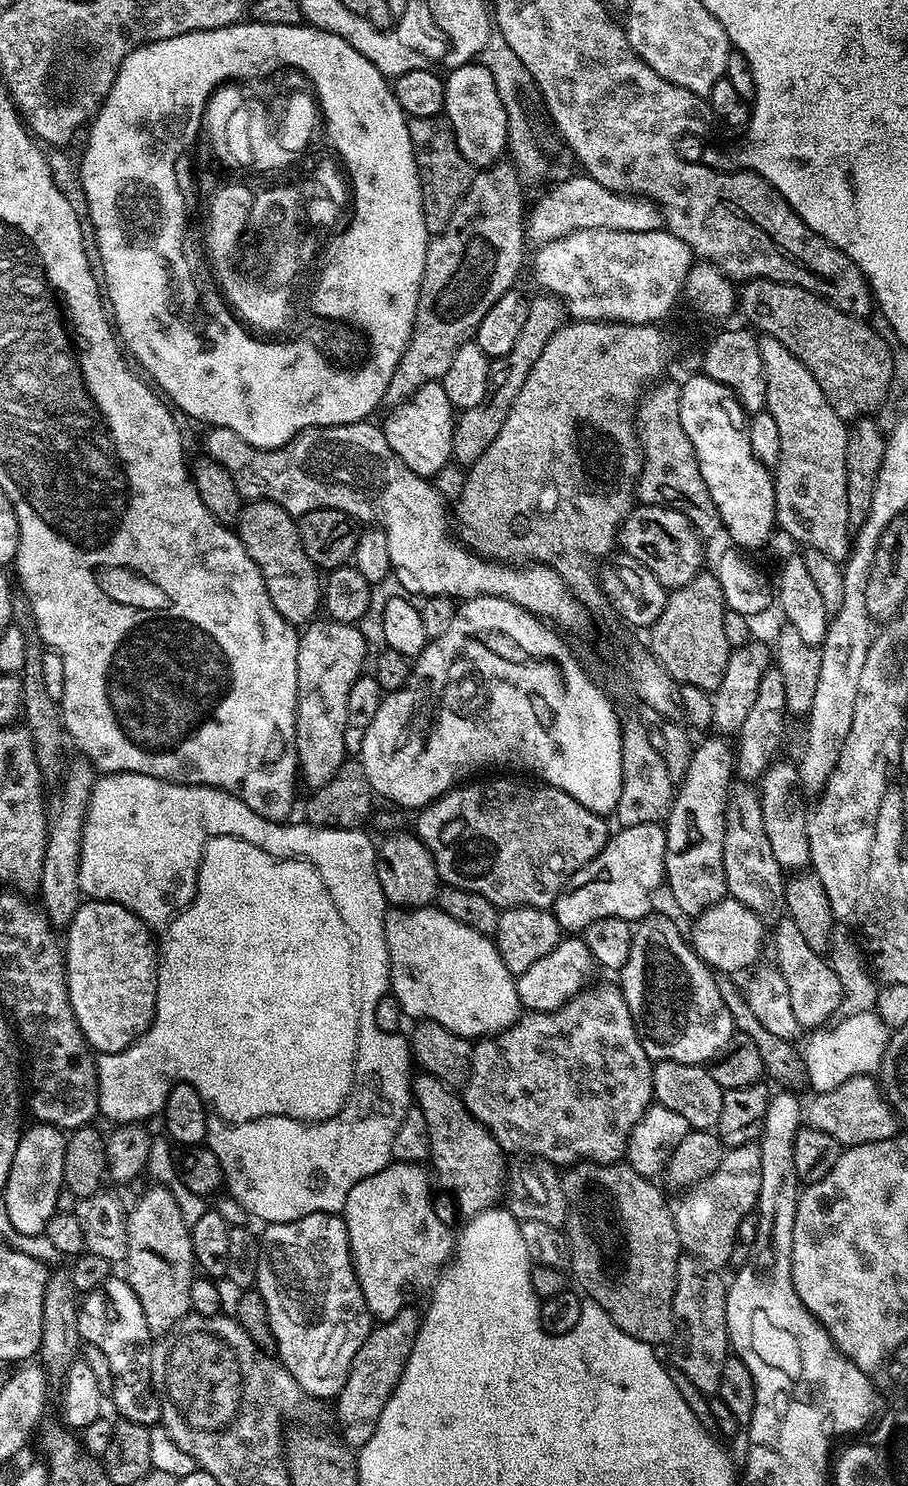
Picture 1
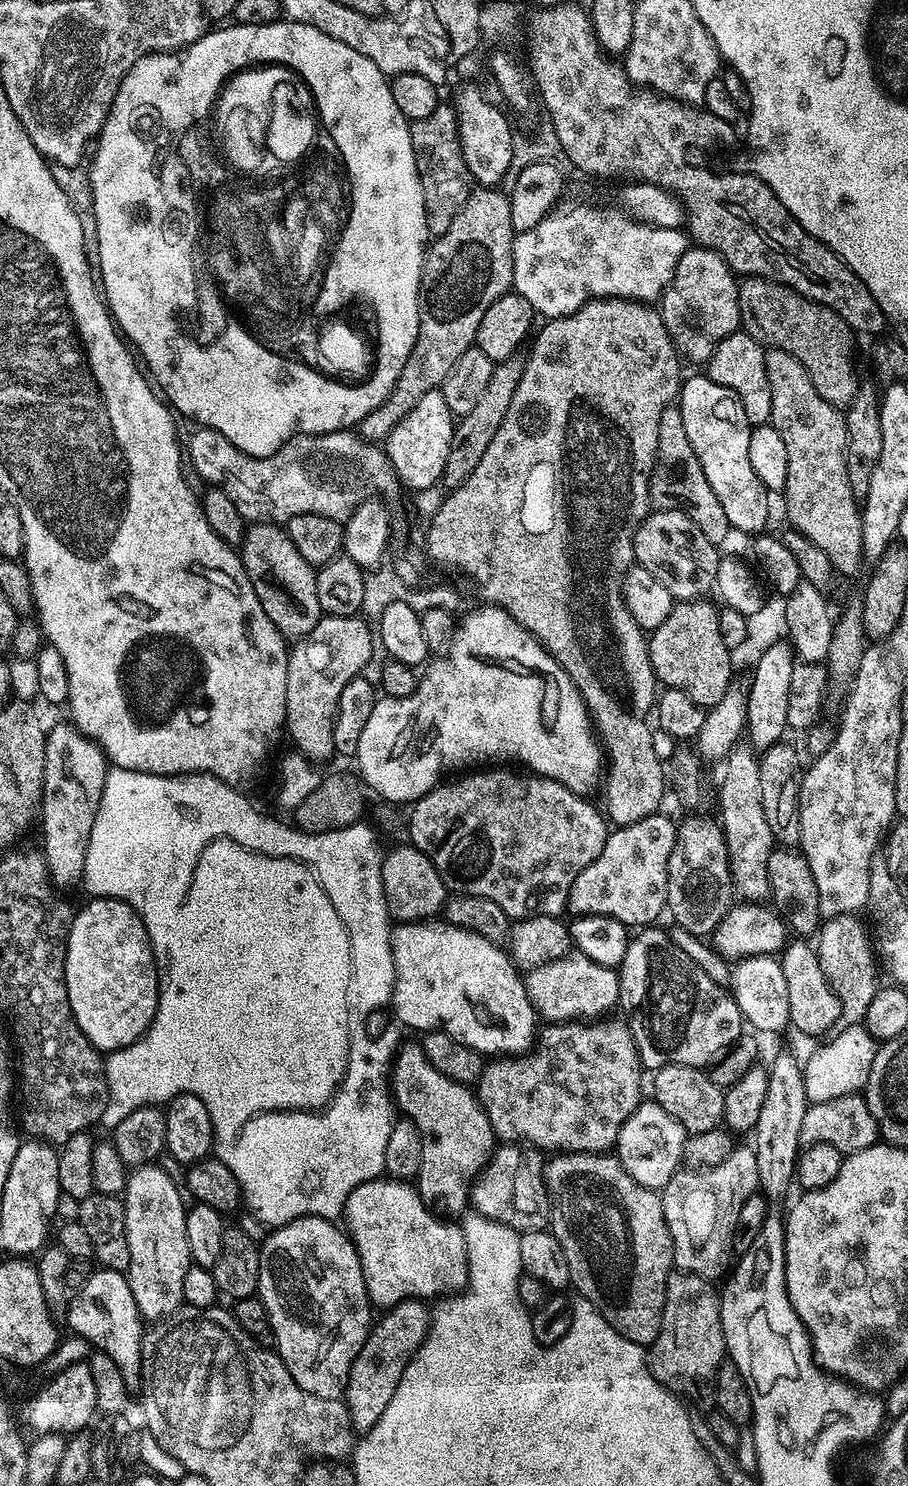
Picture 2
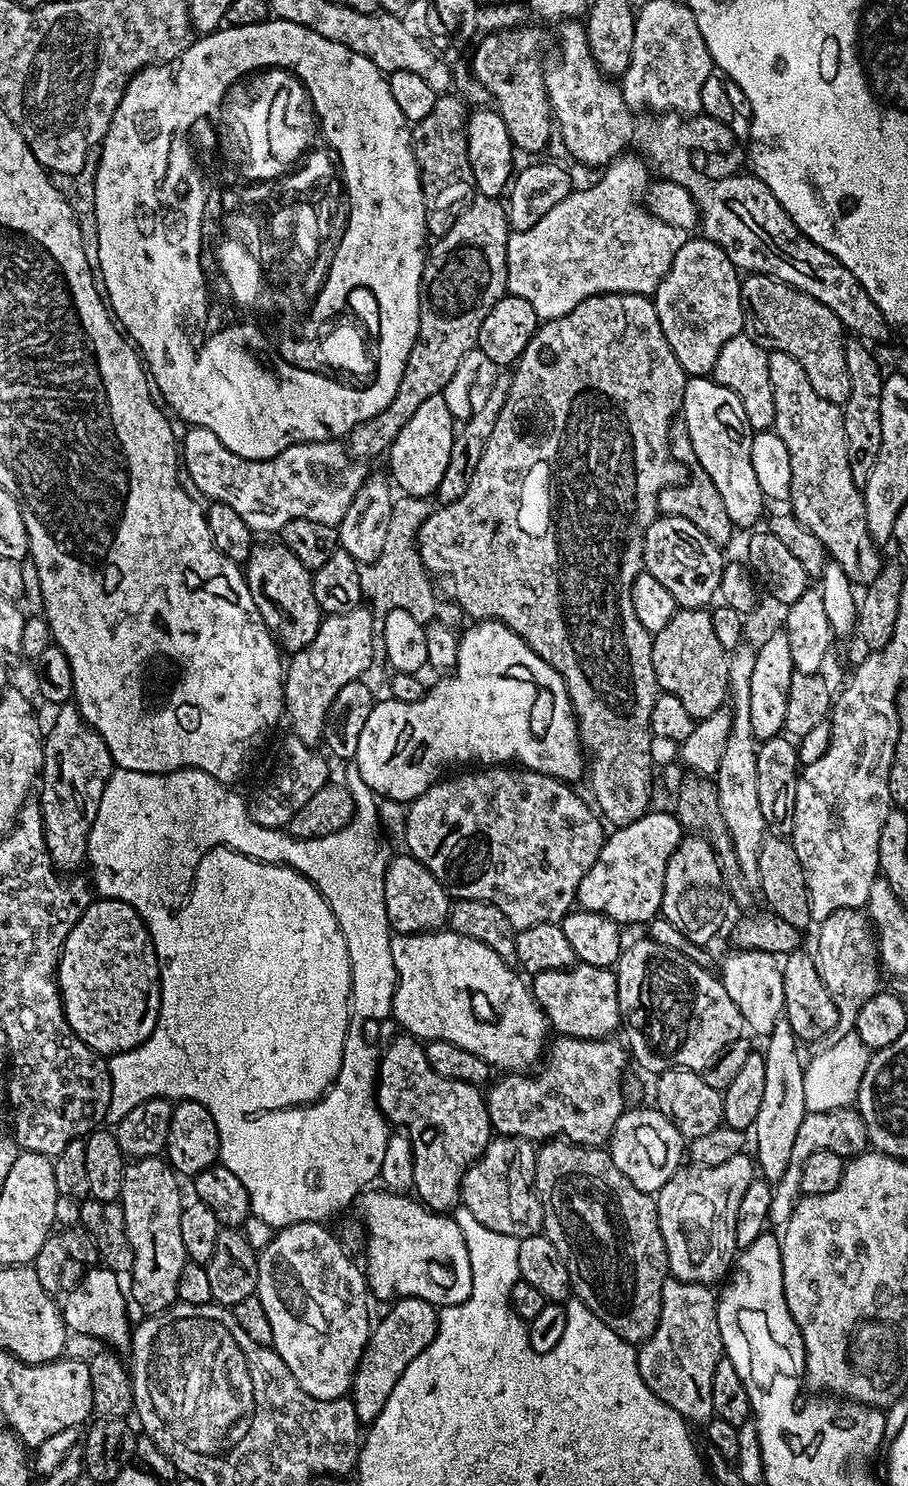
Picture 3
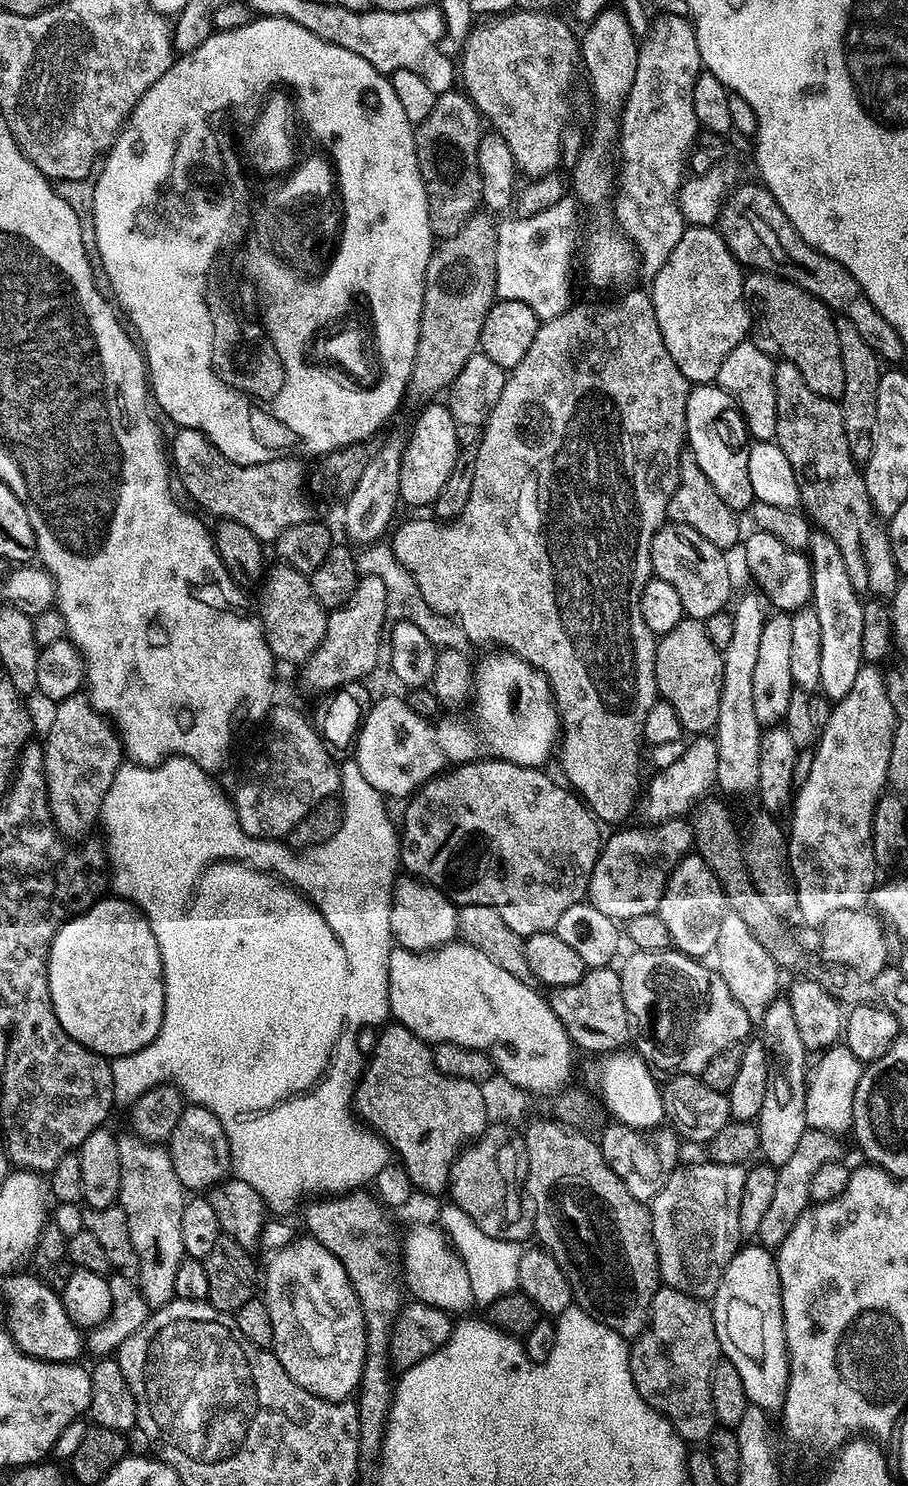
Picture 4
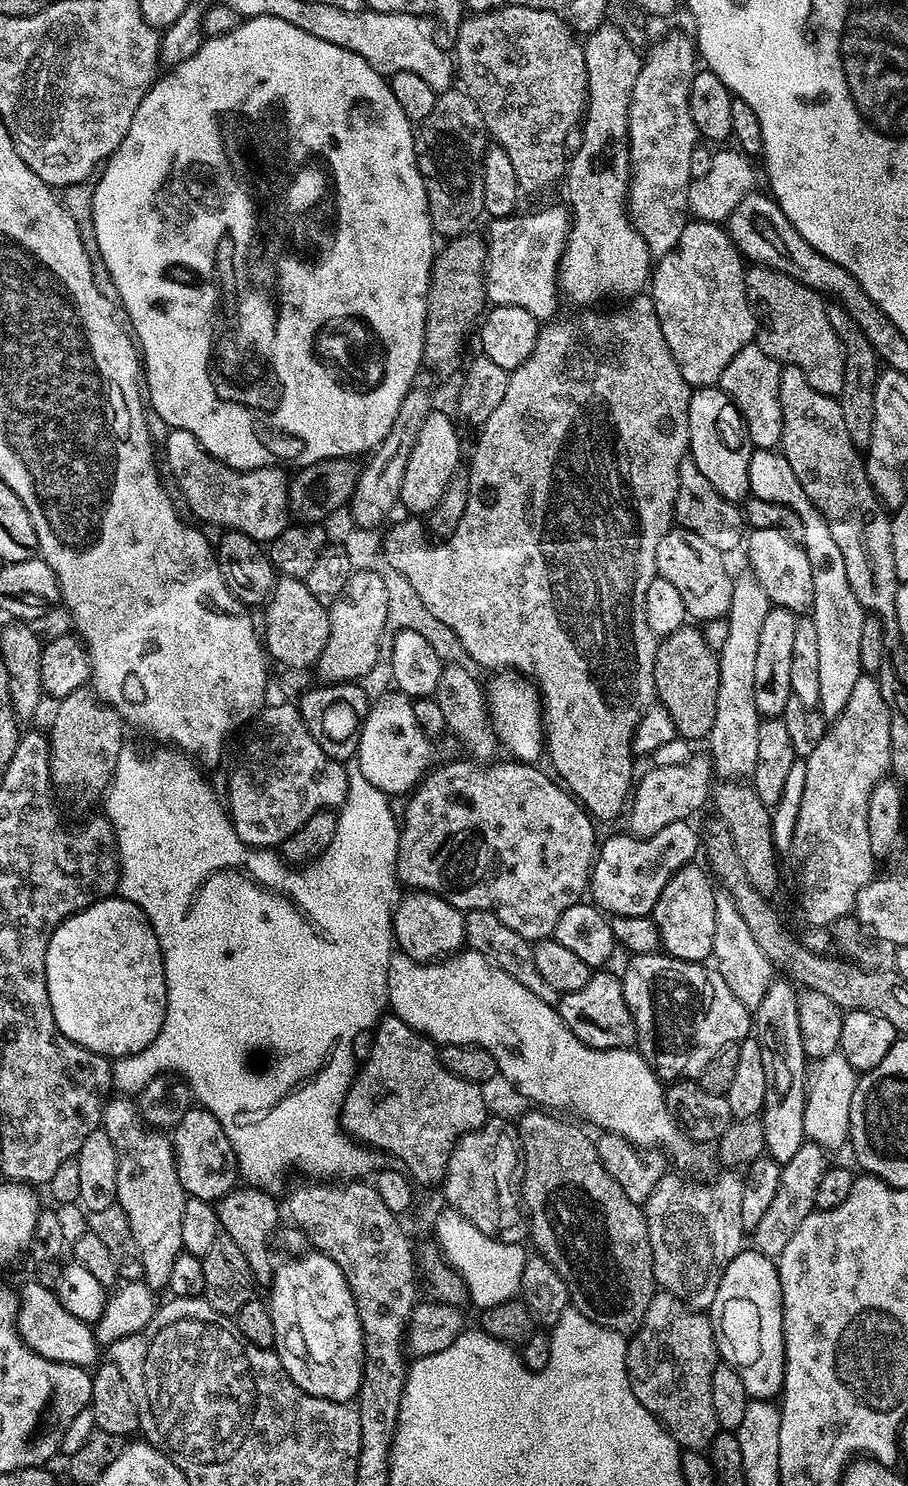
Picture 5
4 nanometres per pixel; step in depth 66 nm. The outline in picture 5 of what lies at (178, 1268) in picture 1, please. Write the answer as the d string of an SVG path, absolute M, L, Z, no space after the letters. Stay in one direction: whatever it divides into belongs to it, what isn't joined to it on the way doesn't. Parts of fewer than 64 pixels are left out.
M112 1098L104 1107L102 1129L110 1136L117 1150L118 1184L116 1203L126 1210L126 1218L130 1218L130 1230L134 1230L134 1242L138 1242L138 1254L142 1258L143 1282L153 1290L167 1289L170 1272L174 1260L184 1252L182 1246L182 1210L186 1193L178 1180L176 1155L172 1149L172 1141L163 1131L145 1124L137 1101L132 1098Z

